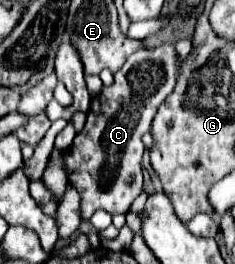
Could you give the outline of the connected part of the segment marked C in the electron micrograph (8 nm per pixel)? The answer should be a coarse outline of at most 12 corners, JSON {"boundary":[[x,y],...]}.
{"boundary":[[173,45],[135,51],[63,153],[83,219],[141,195]]}

